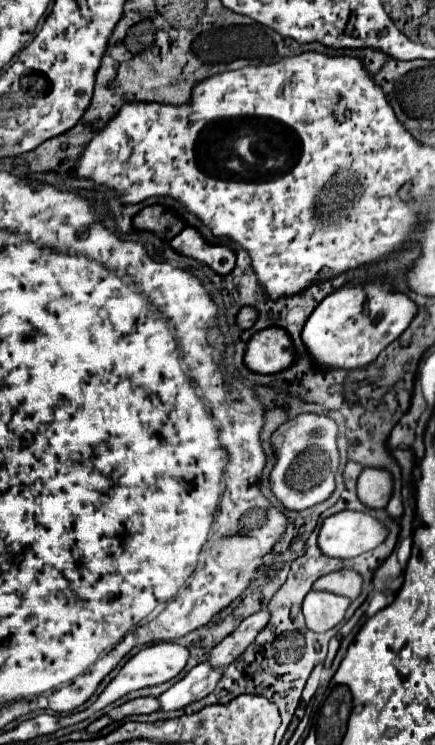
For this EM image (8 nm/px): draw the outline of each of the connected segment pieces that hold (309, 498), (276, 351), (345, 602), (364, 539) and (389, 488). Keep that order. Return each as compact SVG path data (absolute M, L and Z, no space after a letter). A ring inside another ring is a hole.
M315 412L299 414L273 432L271 444L277 454L277 464L271 472L271 490L287 510L305 510L315 506L327 500L335 490L335 472L339 468L337 434L337 422L327 414ZM315 458L317 462L313 464L311 460Z
M267 328L257 332L245 352L245 364L259 374L275 374L289 368L295 360L295 346L283 328Z
M311 590L303 602L303 614L307 628L313 632L327 632L335 628L349 608L351 600L325 590Z
M343 510L329 516L319 532L319 548L333 558L355 558L387 538L383 522L365 512Z
M365 468L359 476L357 488L363 504L371 508L385 508L393 492L393 476L383 468Z

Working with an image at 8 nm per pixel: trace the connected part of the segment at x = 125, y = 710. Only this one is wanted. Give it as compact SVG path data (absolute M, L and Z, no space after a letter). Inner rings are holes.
M135 698L135 700L129 700L117 708L113 708L109 712L109 718L111 720L123 720L127 716L133 716L133 714L151 714L155 710L159 710L159 700L157 698Z

